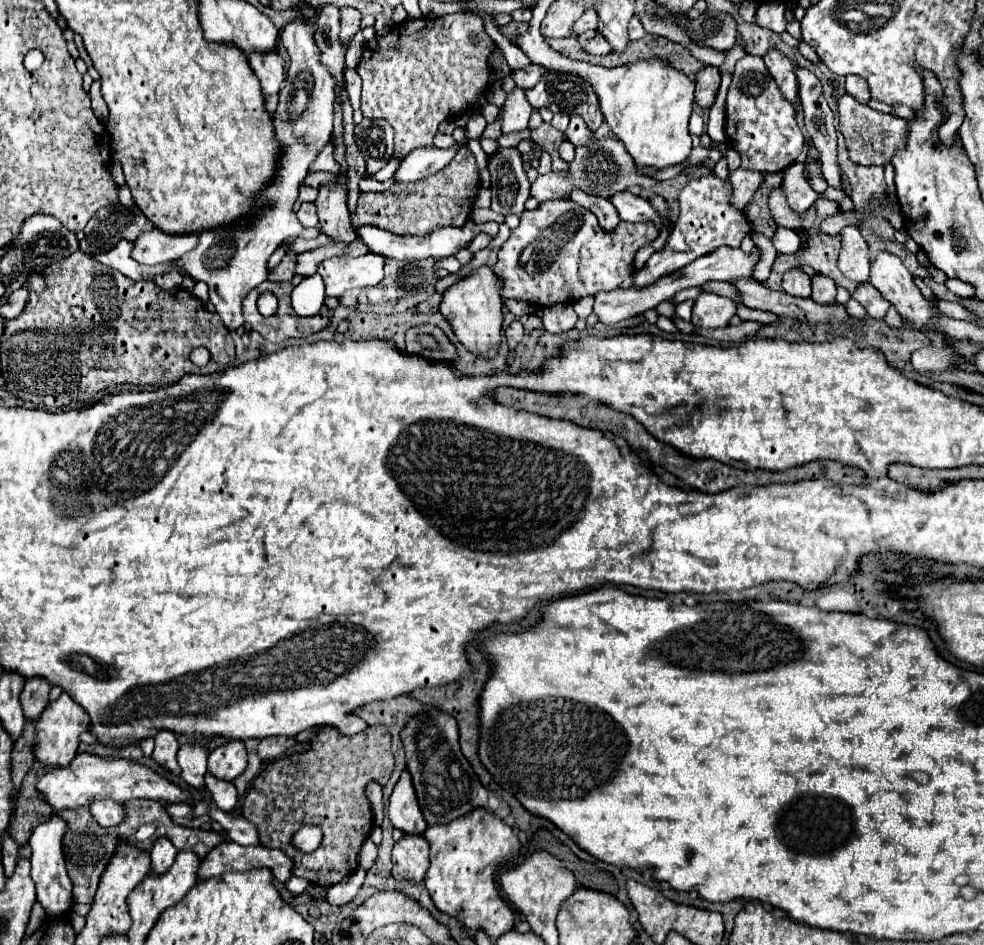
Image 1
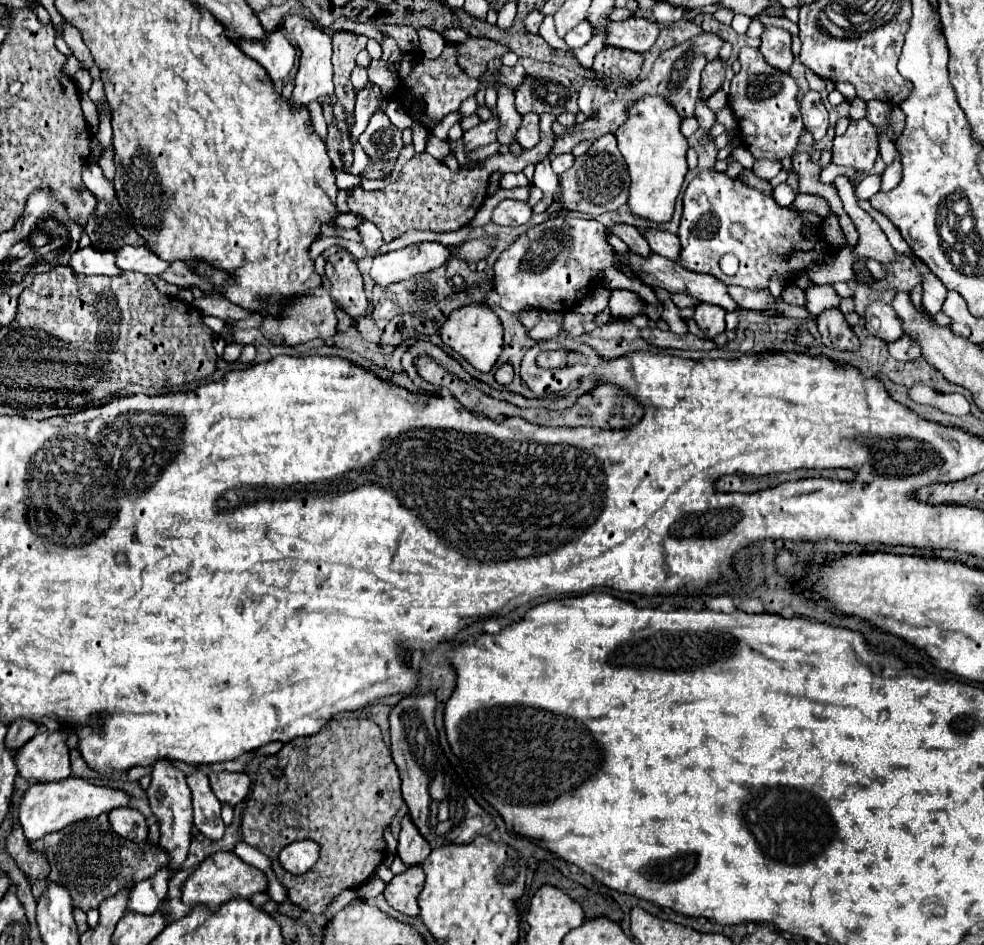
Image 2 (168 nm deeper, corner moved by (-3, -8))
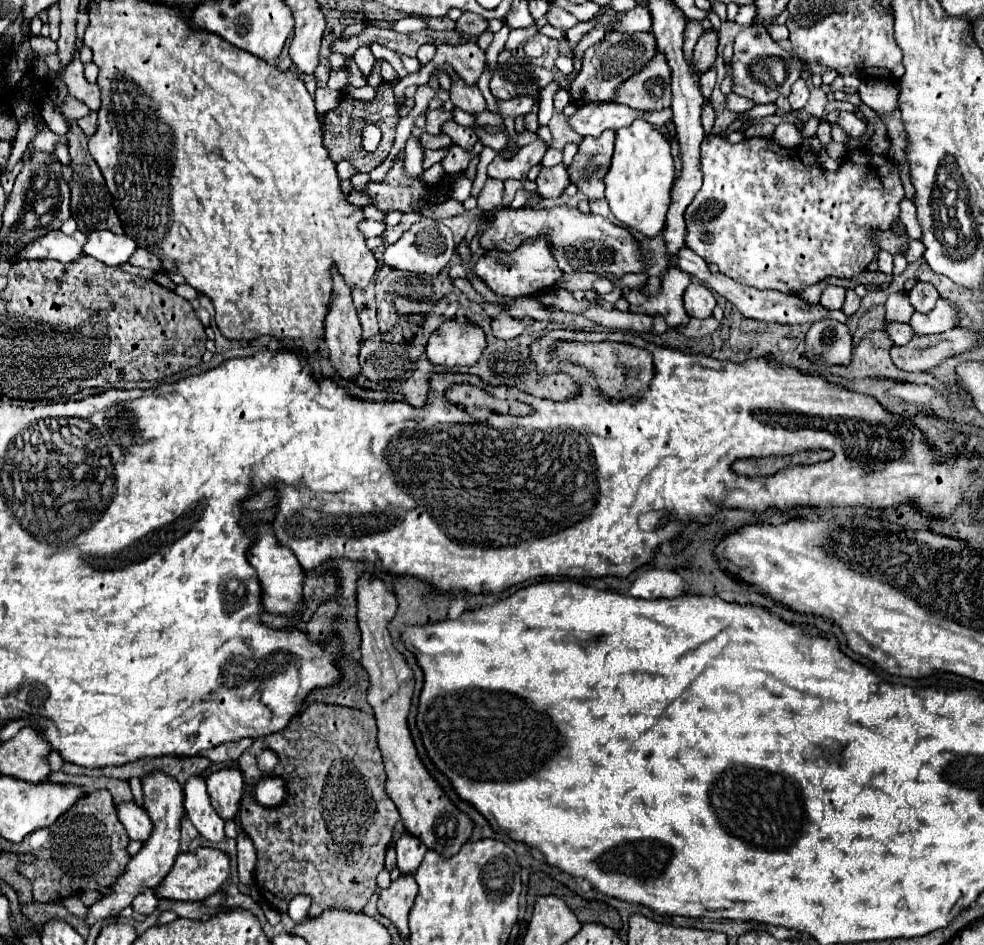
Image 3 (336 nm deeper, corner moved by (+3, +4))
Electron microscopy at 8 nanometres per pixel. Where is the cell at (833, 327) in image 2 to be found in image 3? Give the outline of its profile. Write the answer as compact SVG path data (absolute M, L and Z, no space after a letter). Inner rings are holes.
M824 318L814 322L806 334L804 356L816 364L850 364L852 336L846 324Z

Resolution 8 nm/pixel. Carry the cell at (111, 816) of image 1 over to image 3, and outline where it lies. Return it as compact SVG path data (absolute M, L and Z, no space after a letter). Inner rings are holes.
M124 802L118 806L118 818L124 824L130 840L140 840L146 842L152 834L152 822L148 814L138 808L134 802Z

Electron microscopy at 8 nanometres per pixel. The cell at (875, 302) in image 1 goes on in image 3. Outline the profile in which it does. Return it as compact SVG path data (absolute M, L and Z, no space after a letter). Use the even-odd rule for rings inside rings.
M894 322L894 324L886 324L884 326L884 330L886 330L886 334L890 336L890 340L896 344L896 346L904 346L908 340L912 340L912 328L908 326L908 324L898 324L898 322Z

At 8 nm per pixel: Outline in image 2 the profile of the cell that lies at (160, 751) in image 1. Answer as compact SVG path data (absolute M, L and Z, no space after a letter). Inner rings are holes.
M158 760L152 768L152 784L148 788L148 798L152 812L160 822L160 846L168 850L172 856L170 868L178 870L188 854L190 826L192 826L192 800L184 772L178 770L170 760Z

